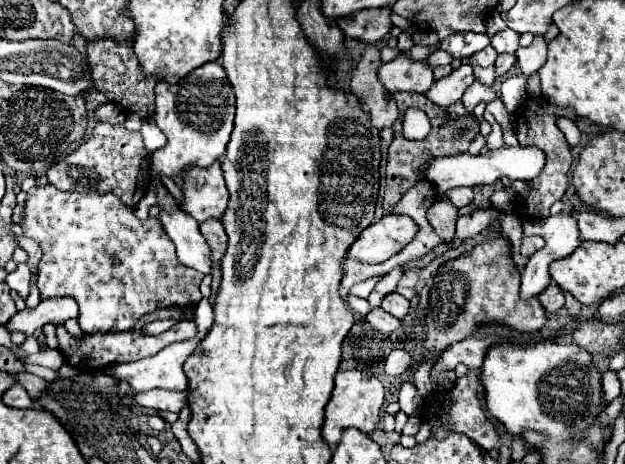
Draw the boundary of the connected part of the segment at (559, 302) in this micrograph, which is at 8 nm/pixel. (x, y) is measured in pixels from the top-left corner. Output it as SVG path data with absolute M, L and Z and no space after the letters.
M549 284L537 298L547 312L555 312L555 310L563 308L563 304L565 304L565 296L563 296L561 288L555 284Z

